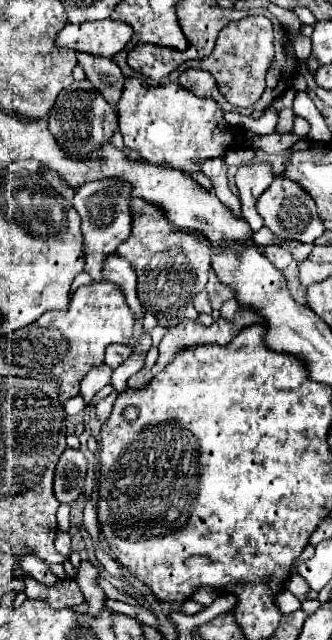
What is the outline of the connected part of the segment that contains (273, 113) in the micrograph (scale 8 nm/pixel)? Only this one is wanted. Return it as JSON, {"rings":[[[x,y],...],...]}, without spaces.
{"rings":[[[269,106],[261,118],[251,118],[251,116],[243,116],[243,114],[233,114],[233,112],[227,112],[227,122],[231,122],[233,126],[243,126],[247,130],[251,130],[253,134],[271,134],[277,126],[277,120],[279,120],[279,112]]]}

